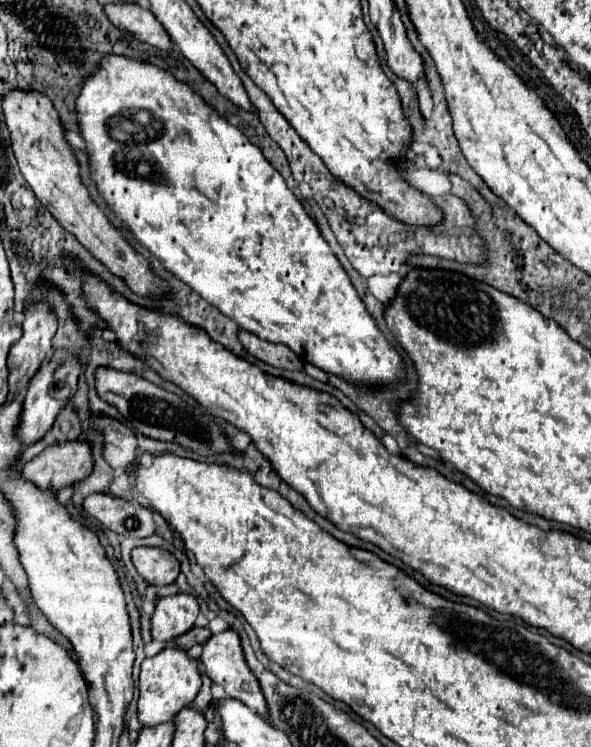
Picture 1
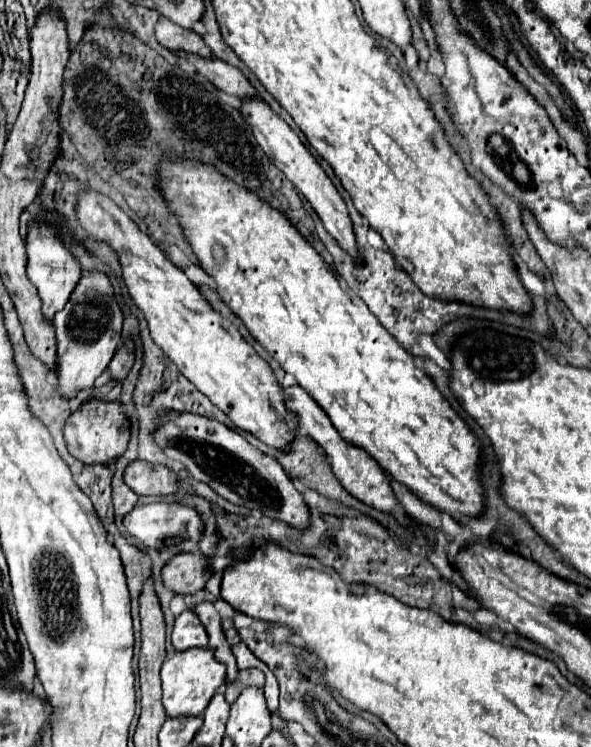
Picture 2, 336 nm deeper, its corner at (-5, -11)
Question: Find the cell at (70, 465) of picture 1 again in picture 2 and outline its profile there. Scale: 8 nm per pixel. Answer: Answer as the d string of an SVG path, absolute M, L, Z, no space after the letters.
M83 401L65 423L65 443L69 453L85 465L107 465L121 457L129 443L129 419L119 403Z

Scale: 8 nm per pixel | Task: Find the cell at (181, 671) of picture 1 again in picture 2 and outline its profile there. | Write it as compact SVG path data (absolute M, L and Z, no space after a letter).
M187 649L183 653L175 653L161 667L163 681L163 705L169 717L191 717L201 715L215 695L215 691L225 683L223 663L215 661L211 649Z

